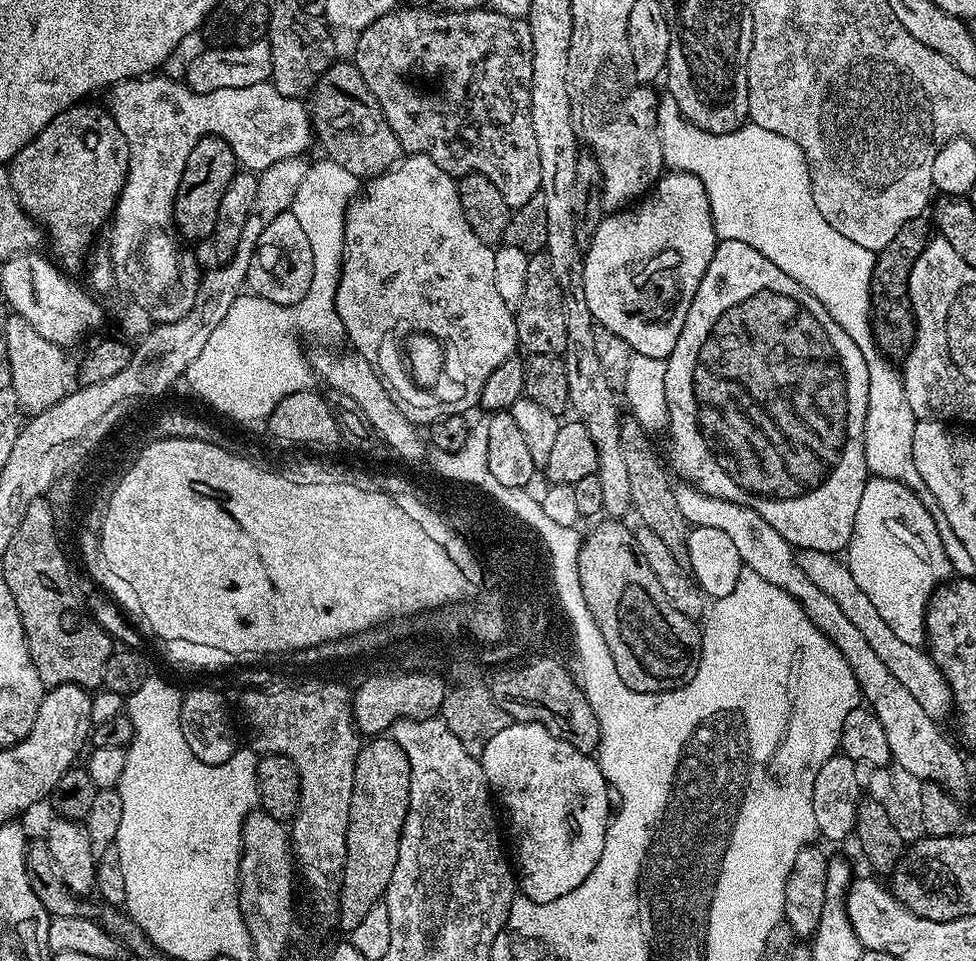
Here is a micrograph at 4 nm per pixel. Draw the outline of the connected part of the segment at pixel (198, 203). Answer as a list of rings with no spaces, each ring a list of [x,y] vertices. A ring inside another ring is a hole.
[[[203,136],[194,142],[194,150],[190,150],[190,158],[186,158],[186,170],[182,170],[178,194],[172,207],[172,223],[183,239],[185,236],[188,240],[207,241],[211,237],[222,194],[226,194],[226,186],[230,186],[237,171],[236,155],[221,136]]]

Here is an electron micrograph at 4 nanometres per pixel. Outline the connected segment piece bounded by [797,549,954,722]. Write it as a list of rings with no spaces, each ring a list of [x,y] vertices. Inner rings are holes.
[[[801,549],[797,560],[810,582],[838,603],[846,618],[850,619],[850,622],[861,631],[866,642],[873,647],[874,654],[885,663],[890,674],[893,674],[894,678],[898,679],[898,682],[901,682],[902,686],[905,686],[906,690],[909,690],[910,694],[921,703],[922,710],[925,710],[926,714],[937,722],[943,721],[947,714],[949,717],[954,708],[952,688],[938,670],[937,664],[923,647],[907,645],[906,642],[895,637],[894,630],[891,630],[890,626],[883,621],[882,614],[875,609],[874,602],[863,593],[858,582],[854,581],[854,576],[850,574],[848,566],[833,553],[818,550]]]

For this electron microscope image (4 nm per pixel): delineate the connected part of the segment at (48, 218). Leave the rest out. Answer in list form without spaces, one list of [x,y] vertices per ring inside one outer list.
[[[81,102],[73,104],[71,108],[67,108],[64,112],[59,112],[56,119],[52,120],[41,132],[36,135],[26,146],[22,146],[22,150],[7,165],[8,177],[12,183],[12,189],[16,195],[16,200],[23,208],[26,215],[31,216],[37,225],[46,233],[46,240],[52,243],[51,255],[54,257],[55,263],[61,269],[69,270],[84,256],[84,251],[88,248],[88,239],[99,230],[104,224],[104,219],[113,215],[116,201],[119,200],[121,192],[124,191],[124,183],[128,181],[128,143],[122,134],[122,130],[118,130],[118,122],[114,122],[114,118],[109,114],[107,107],[96,104],[88,104],[92,102]]]

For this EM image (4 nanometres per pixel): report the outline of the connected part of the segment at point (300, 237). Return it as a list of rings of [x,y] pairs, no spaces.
[[[291,210],[278,214],[278,218],[274,218],[266,230],[262,230],[262,238],[258,238],[258,246],[250,258],[247,287],[251,295],[261,300],[275,304],[297,304],[306,298],[310,278],[314,278],[314,254],[310,251],[310,241]]]

